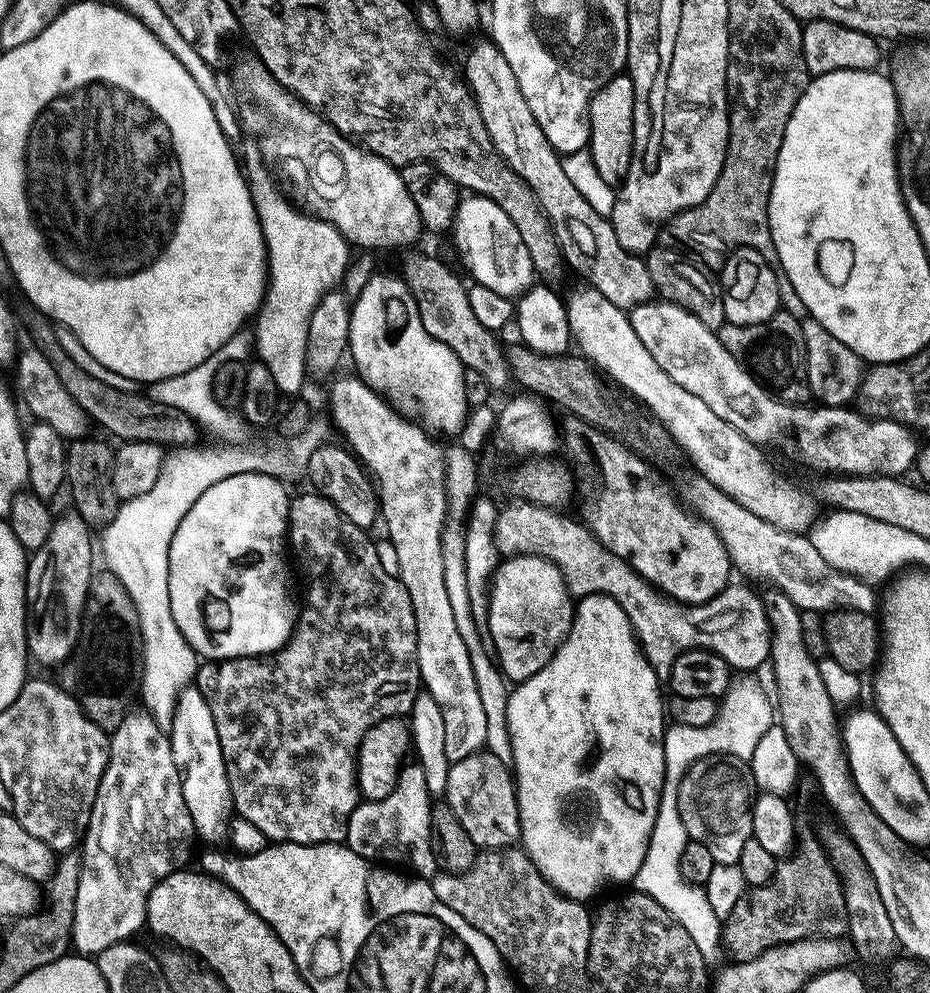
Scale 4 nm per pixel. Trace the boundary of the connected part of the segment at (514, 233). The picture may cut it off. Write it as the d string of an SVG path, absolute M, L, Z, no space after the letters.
M468 194L457 203L454 228L460 232L468 232L468 237L461 242L464 250L464 262L472 271L472 280L482 286L490 286L490 290L509 298L519 298L533 287L534 273L530 262L530 250L526 250L526 242L522 242L522 234L518 234L518 226L510 222L506 210L498 206L488 196Z

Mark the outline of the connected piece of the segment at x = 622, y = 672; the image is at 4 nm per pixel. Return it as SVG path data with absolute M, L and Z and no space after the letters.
M585 596L575 605L572 625L568 628L560 647L552 660L538 674L528 680L519 681L511 689L508 698L508 737L512 743L511 767L514 769L516 804L520 808L520 838L523 851L540 875L552 885L561 896L570 900L588 902L588 899L603 884L620 884L623 880L635 881L639 868L648 853L648 843L654 830L654 822L664 789L664 733L666 723L666 700L660 697L661 677L657 676L650 662L640 651L632 623L626 618L626 610L609 596Z

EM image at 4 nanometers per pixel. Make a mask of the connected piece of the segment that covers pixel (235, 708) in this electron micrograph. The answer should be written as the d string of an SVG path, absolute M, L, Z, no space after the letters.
M307 490L300 497L293 499L288 506L288 527L290 544L297 548L308 560L316 560L312 568L320 572L316 581L308 588L308 596L316 600L312 608L299 613L298 625L292 639L278 651L263 656L235 656L232 660L221 660L215 664L204 662L196 669L194 686L202 694L217 728L218 741L221 743L222 758L228 775L230 804L236 807L245 825L257 828L260 833L272 842L290 844L339 844L348 839L348 817L352 815L362 797L358 787L358 753L362 738L380 720L388 716L407 717L411 713L416 697L422 692L420 663L416 653L416 619L414 606L410 602L410 594L400 581L399 575L392 575L382 568L378 550L373 538L363 528L354 526L343 514L332 505L325 496L315 490Z

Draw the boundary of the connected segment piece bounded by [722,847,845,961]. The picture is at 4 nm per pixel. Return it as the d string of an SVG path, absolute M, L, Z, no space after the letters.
M808 848L797 860L792 859L785 859L764 887L749 887L723 921L724 948L737 961L752 960L779 944L815 937L831 920L845 915L844 887L823 851Z

